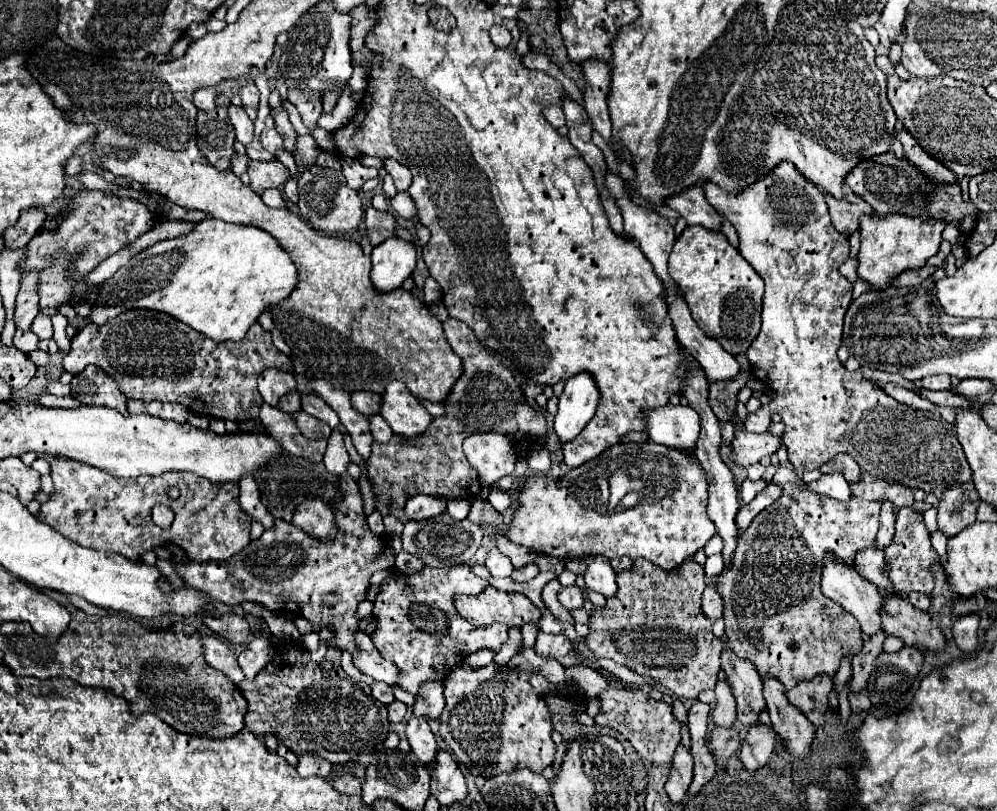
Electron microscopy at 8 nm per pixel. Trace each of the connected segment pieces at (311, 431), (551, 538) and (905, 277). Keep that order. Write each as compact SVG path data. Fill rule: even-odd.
M304 411L292 413L290 417L292 417L294 425L296 425L304 435L308 435L308 439L320 439L320 437L328 439L328 437L330 437L330 431L332 431L332 429L330 429L324 421L316 419L316 417L312 417L312 415L304 413Z
M654 441L618 443L584 465L568 471L562 479L552 479L550 475L528 479L518 495L518 507L506 533L514 543L562 561L588 555L604 555L610 559L628 555L632 559L650 559L664 569L674 569L684 559L692 557L696 549L704 547L716 533L706 515L706 505L708 475L692 451L658 445Z
M920 267L920 269L908 269L908 271L902 271L900 275L894 277L892 285L894 287L912 287L912 285L918 285L922 283L928 275L932 275L936 269L926 269L926 267Z

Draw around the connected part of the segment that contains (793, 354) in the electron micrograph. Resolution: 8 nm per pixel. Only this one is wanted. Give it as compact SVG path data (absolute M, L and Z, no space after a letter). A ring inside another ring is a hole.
M790 161L778 163L764 179L736 195L712 181L706 181L702 189L706 201L734 225L740 239L738 251L766 283L762 329L748 347L746 357L752 365L752 373L774 391L770 407L774 407L786 425L782 441L786 443L792 467L798 471L818 469L838 453L848 453L874 477L904 483L912 489L920 487L926 493L942 493L944 487L952 483L970 481L972 473L960 449L954 425L946 423L938 411L928 413L900 405L878 385L868 381L860 369L848 371L838 361L836 351L842 345L842 319L852 301L852 283L840 275L838 267L848 259L850 245L848 237L832 227L822 189L802 177Z

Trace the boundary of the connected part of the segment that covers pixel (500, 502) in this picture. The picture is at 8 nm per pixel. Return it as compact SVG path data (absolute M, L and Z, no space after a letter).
M490 489L490 495L486 499L498 513L504 513L512 507L512 501L514 501L514 495L508 491L508 489Z

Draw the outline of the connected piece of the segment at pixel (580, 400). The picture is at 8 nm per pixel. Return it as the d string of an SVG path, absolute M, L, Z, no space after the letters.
M576 373L564 385L558 411L554 415L554 433L560 443L572 441L594 417L600 403L598 383L590 373Z

